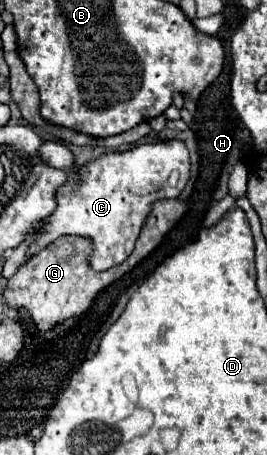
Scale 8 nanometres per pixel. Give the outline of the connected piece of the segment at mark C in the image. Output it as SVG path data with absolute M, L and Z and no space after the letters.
M170 139L144 143L122 153L108 153L80 167L82 185L78 187L76 171L70 181L58 189L58 207L44 223L40 239L30 247L30 255L58 239L60 235L84 235L92 239L94 255L90 263L96 271L106 271L128 259L138 239L140 227L158 199L178 197L190 179L190 153L184 141Z

